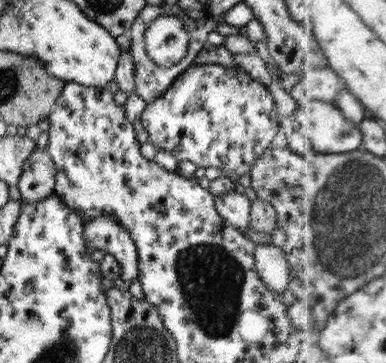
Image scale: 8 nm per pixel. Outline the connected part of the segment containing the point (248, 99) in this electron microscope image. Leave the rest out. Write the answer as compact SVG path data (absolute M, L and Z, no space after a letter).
M193 64L165 91L163 96L147 104L140 121L149 132L148 141L178 161L192 161L197 167L217 167L223 175L247 175L255 160L278 142L283 135L279 125L283 96L252 79L244 70L223 65Z

